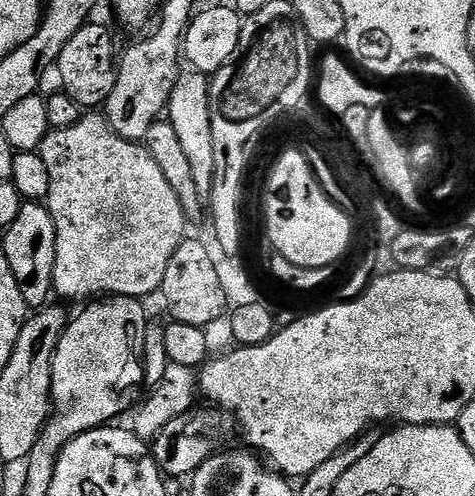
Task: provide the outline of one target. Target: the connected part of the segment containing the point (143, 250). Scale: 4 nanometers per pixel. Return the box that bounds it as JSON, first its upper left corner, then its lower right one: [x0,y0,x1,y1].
[40,115,187,302]

